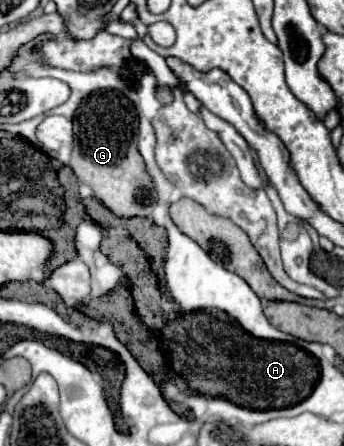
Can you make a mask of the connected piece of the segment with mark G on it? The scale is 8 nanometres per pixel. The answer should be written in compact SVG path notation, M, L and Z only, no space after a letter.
M114 90L90 94L76 110L76 134L78 148L70 160L76 178L90 186L94 196L116 216L150 216L156 190L138 152L138 116L132 102Z

